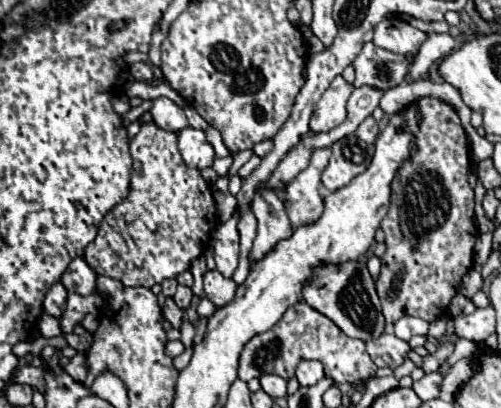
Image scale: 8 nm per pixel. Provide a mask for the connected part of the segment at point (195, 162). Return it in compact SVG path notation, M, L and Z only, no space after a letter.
M186 127L182 133L178 133L178 149L188 167L206 169L214 161L214 149L206 141L204 131Z

